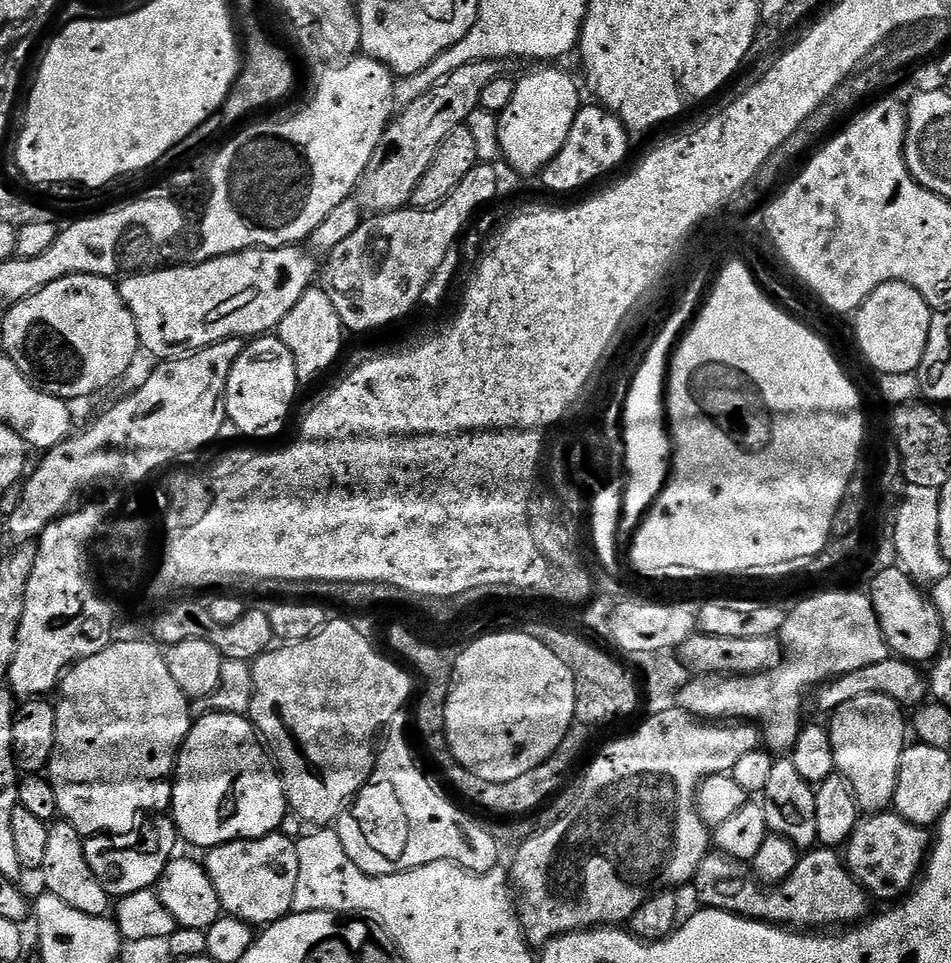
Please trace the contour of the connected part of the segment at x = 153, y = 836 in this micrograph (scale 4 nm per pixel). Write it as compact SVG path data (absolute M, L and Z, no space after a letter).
M164 814L149 820L152 821L149 824L141 823L127 838L113 838L111 835L101 834L85 839L86 862L90 864L94 878L102 882L102 890L106 890L109 897L129 896L152 888L168 861L173 859L177 851L176 844L178 845L175 824Z

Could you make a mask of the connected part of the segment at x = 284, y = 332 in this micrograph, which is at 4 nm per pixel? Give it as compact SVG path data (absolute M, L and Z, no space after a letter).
M319 286L307 288L294 302L294 308L282 318L278 335L281 342L294 354L294 370L297 381L312 380L320 376L340 356L340 347L344 344L346 329L338 318L338 310L334 310L334 302L326 298L324 289Z

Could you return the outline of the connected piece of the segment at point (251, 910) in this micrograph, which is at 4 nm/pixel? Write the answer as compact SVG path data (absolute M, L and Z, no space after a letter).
M277 830L257 840L235 840L207 849L204 869L218 892L221 909L235 920L267 926L292 912L294 886L298 886L298 850L296 840L282 833Z

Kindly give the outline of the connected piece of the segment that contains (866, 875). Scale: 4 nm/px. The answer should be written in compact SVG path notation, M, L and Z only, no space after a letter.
M894 810L865 815L842 848L847 870L873 901L896 902L917 883L930 851L929 829L906 822Z

